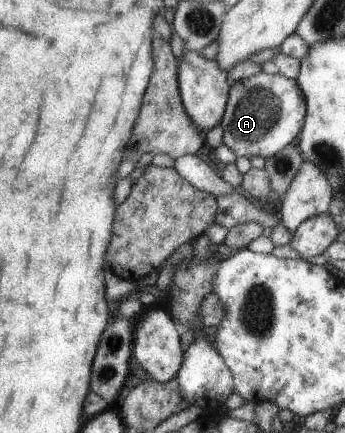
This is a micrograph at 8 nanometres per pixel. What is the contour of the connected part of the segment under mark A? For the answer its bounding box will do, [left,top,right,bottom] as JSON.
[220,71,306,158]

